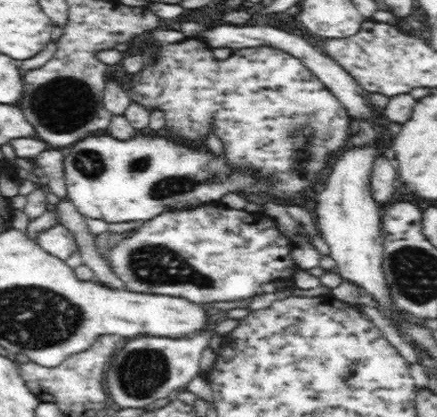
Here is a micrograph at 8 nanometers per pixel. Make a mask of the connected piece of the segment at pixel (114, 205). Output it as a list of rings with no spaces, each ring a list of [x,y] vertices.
[[[142,134],[126,140],[109,135],[90,136],[66,150],[63,167],[67,199],[80,214],[110,224],[132,220],[143,223],[162,212],[209,205],[226,192],[242,192],[254,184],[252,176],[230,172],[228,166],[218,162],[218,156],[208,150],[176,144],[162,136]]]

